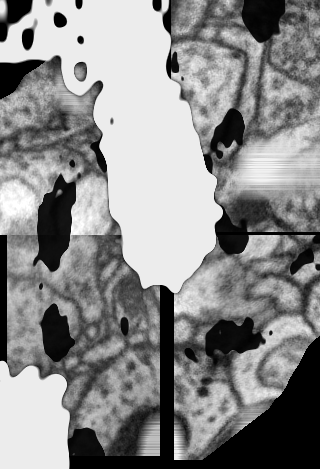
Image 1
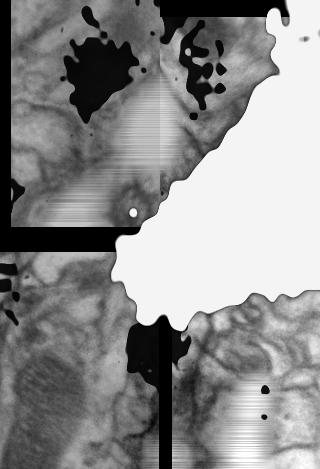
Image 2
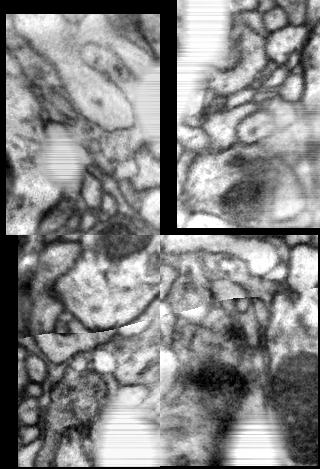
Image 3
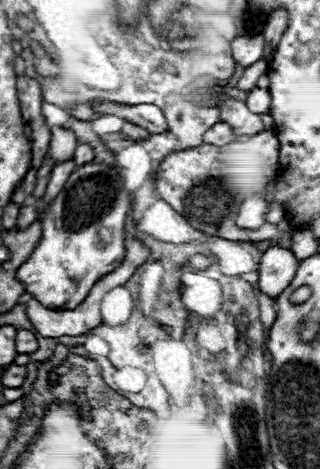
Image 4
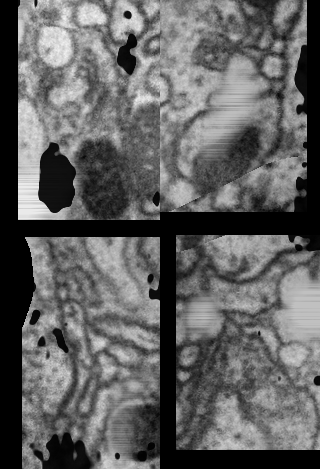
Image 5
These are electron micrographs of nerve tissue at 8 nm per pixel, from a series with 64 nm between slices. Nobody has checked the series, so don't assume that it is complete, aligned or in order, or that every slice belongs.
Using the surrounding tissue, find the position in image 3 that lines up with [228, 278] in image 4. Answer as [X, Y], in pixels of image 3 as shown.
[256, 279]

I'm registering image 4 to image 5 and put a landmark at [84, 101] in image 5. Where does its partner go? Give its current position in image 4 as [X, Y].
[234, 351]

